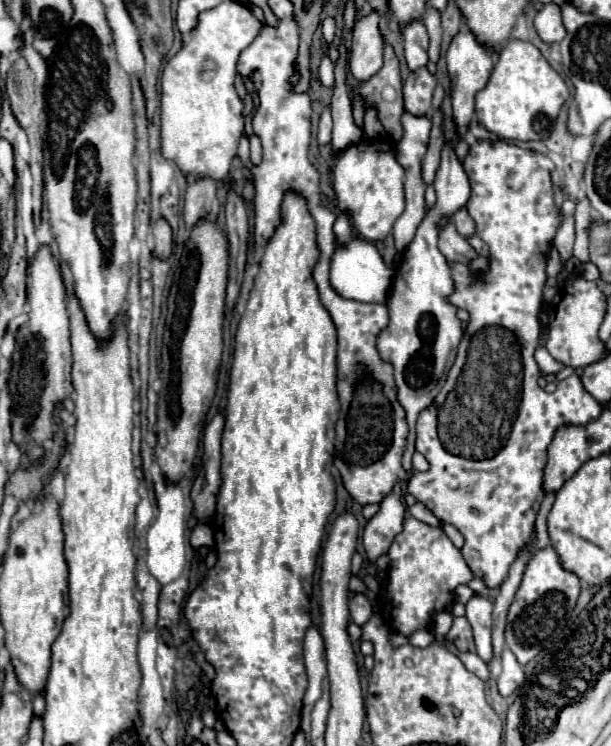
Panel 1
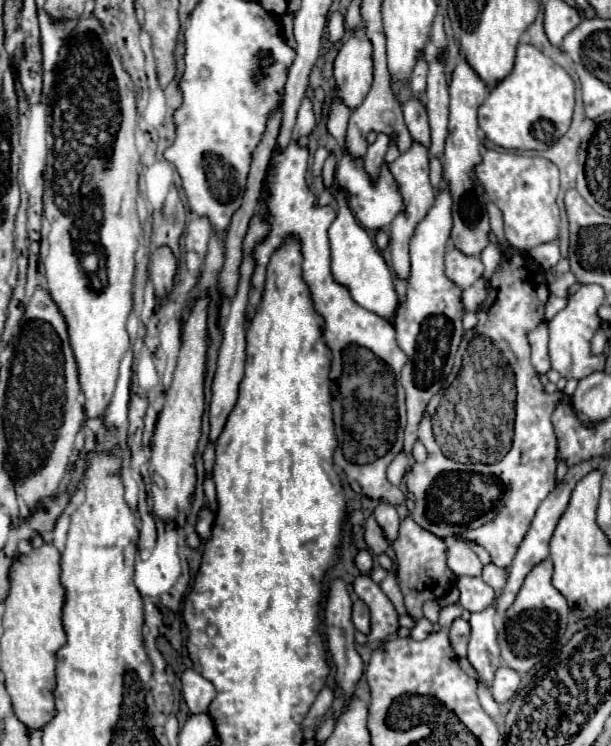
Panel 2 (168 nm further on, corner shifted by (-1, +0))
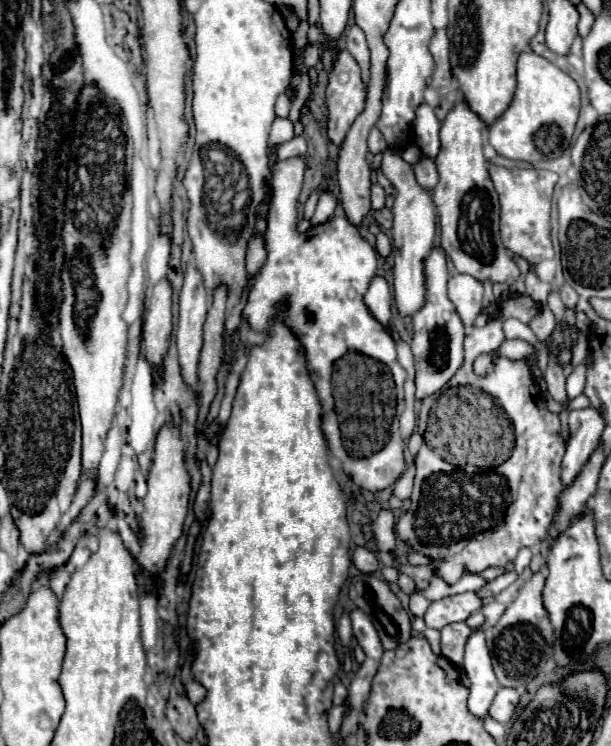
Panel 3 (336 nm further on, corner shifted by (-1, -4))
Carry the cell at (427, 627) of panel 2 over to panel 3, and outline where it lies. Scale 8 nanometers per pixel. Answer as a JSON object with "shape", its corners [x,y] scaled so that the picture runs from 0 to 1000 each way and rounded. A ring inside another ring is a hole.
{"shape":[[[759,794],[759,796],[746,796],[746,799],[723,802],[717,807],[707,807],[694,831],[700,842],[722,845],[730,836],[759,834],[773,820],[786,815],[789,815],[789,807],[779,799],[779,794]]]}

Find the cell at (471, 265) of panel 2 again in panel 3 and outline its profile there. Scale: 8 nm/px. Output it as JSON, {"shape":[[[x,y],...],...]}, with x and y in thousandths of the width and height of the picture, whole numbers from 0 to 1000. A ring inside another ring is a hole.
{"shape":[[[743,367],[733,375],[733,399],[743,405],[759,437],[773,437],[789,416],[789,378],[769,367]]]}

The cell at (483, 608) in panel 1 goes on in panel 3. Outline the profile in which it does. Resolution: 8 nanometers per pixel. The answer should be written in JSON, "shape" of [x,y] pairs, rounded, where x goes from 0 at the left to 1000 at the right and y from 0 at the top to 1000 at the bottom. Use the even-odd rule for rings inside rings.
{"shape":[[[789,842],[776,845],[763,863],[759,877],[759,901],[766,906],[766,949],[782,962],[792,962],[799,957],[799,946],[805,944],[805,936],[812,933],[812,925],[818,922],[818,914],[805,895],[805,882],[795,866],[795,850]]]}

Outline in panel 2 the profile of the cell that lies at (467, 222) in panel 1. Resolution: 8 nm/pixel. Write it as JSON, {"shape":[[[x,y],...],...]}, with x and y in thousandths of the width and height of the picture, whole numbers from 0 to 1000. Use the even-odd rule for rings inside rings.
{"shape":[[[756,78],[753,88],[746,88],[740,110],[736,110],[736,155],[733,155],[733,185],[727,198],[727,241],[733,247],[733,255],[740,260],[740,324],[743,330],[766,340],[766,343],[786,343],[786,338],[802,327],[802,298],[799,298],[799,282],[795,282],[795,260],[789,247],[779,241],[776,228],[789,217],[786,209],[786,185],[782,185],[782,142],[799,129],[795,113],[779,102],[779,97],[766,88],[766,83]]]}

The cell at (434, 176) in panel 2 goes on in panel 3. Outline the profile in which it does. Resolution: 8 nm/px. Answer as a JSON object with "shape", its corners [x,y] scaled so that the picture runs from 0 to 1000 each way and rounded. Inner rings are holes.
{"shape":[[[691,137],[681,145],[681,164],[678,164],[678,177],[684,185],[687,201],[700,212],[714,212],[720,204],[720,161],[710,153],[710,145]]]}

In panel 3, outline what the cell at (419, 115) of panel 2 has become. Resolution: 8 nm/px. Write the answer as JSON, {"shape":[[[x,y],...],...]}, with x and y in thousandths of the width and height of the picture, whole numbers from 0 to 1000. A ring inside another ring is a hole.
{"shape":[[[691,209],[691,212],[681,217],[678,231],[681,231],[684,244],[687,244],[697,255],[707,257],[707,252],[710,252],[714,244],[717,244],[717,231],[714,231],[714,220],[710,220],[710,214],[704,214],[700,209]]]}

